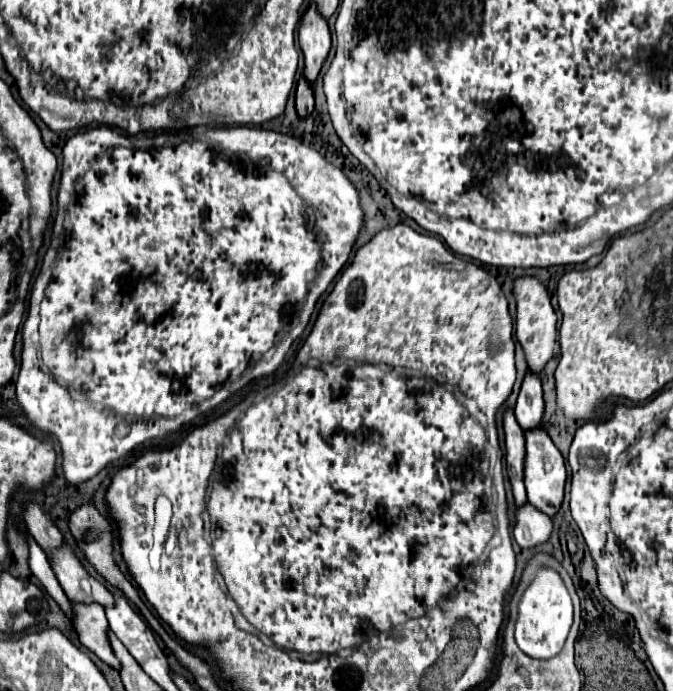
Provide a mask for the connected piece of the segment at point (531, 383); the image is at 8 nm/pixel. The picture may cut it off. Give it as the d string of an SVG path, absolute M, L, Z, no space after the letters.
M528 371L514 407L516 419L522 429L540 427L544 415L544 399L542 399L542 381L536 373Z

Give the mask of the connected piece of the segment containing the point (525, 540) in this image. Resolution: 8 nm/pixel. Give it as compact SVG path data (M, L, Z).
M532 503L516 505L512 535L520 547L532 549L548 541L550 531L552 531L552 519L546 513L540 513L540 509L536 509Z

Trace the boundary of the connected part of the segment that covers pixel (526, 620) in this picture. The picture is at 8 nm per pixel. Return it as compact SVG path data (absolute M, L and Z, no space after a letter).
M540 567L518 601L518 619L514 627L514 639L518 647L534 659L550 659L556 653L560 653L568 637L570 625L572 625L572 599L560 573L554 571L552 567Z

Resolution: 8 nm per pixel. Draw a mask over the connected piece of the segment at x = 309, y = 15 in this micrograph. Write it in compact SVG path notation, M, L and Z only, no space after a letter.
M314 1L308 5L308 9L302 15L300 29L298 29L298 41L300 41L300 47L306 57L304 77L310 83L314 83L320 73L320 67L330 51L330 45L332 45L328 23L326 23L324 15L320 15L320 11L316 9Z

